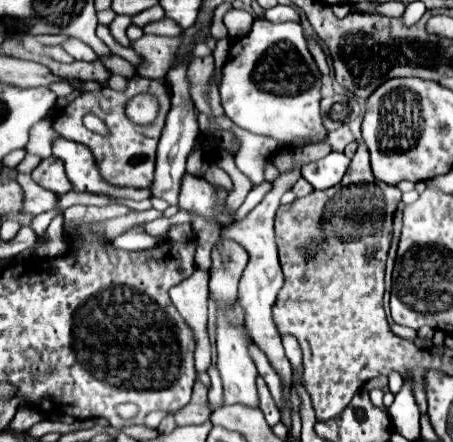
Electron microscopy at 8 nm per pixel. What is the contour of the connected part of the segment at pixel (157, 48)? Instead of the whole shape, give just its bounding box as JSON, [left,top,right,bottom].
[131,34,183,78]

